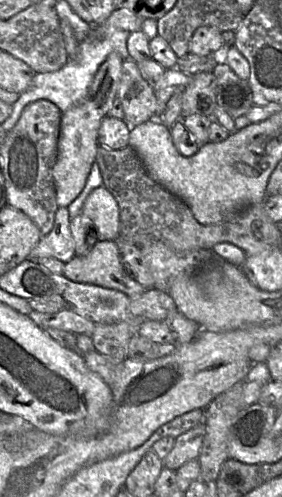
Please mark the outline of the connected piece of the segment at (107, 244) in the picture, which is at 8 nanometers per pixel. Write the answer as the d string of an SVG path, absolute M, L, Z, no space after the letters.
M97 241L85 256L74 256L65 263L63 275L77 283L92 284L137 297L146 291L125 270L115 241Z

